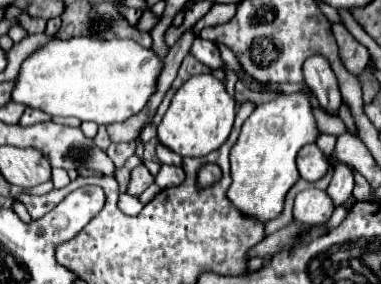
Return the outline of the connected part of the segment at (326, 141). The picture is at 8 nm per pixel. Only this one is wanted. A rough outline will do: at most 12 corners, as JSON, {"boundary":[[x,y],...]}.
{"boundary":[[335,135],[317,137],[317,147],[331,155],[335,147]]}

